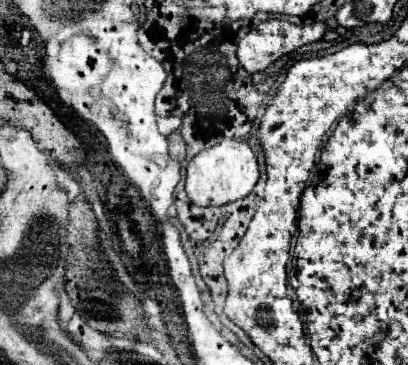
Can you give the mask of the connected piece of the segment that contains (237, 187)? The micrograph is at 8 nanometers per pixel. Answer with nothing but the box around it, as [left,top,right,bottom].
[185,138,259,206]

